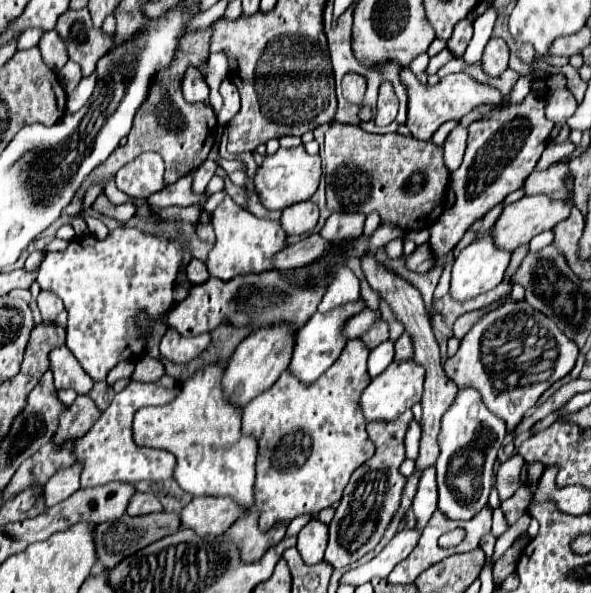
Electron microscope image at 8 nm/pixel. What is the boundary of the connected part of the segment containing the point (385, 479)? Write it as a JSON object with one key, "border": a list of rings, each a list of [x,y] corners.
{"border":[[[406,410],[396,420],[374,420],[368,422],[368,434],[376,444],[376,454],[370,462],[362,464],[350,478],[348,486],[344,488],[344,496],[340,506],[336,508],[334,520],[330,522],[330,542],[326,548],[326,564],[336,568],[346,568],[352,562],[360,560],[366,552],[374,550],[380,542],[384,530],[388,528],[394,512],[400,504],[400,494],[406,484],[406,478],[400,476],[398,468],[404,462],[404,434],[408,422],[412,420],[412,412]]]}

